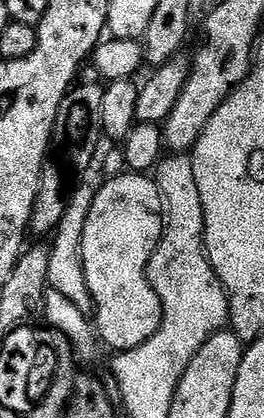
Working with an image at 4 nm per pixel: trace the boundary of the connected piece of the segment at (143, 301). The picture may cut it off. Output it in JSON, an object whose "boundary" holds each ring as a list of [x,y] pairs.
{"boundary":[[[120,173],[106,180],[107,184],[95,192],[95,200],[85,221],[85,233],[81,241],[85,281],[91,294],[93,327],[98,338],[118,353],[137,349],[149,337],[157,333],[163,320],[161,301],[147,280],[147,266],[152,253],[163,236],[163,203],[159,200],[159,190],[154,178],[147,173]]]}

